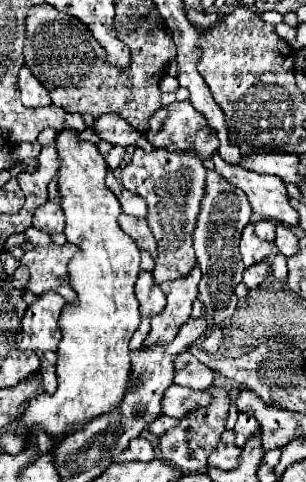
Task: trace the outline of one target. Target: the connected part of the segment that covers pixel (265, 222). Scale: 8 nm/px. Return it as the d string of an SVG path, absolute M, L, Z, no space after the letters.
M260 219L256 223L256 235L264 241L274 241L274 223L270 219Z

